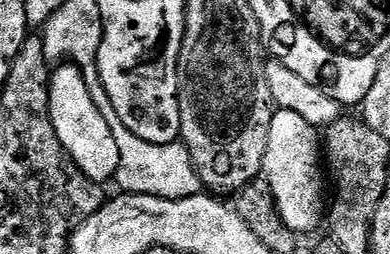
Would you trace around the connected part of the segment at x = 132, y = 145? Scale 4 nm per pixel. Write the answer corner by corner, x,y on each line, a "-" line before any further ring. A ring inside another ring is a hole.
120,122
113,124
115,142
119,142
119,170
115,177
120,191
135,196
154,196
168,200
182,200
202,191
201,176
193,164
193,158
184,143
156,145
145,142

